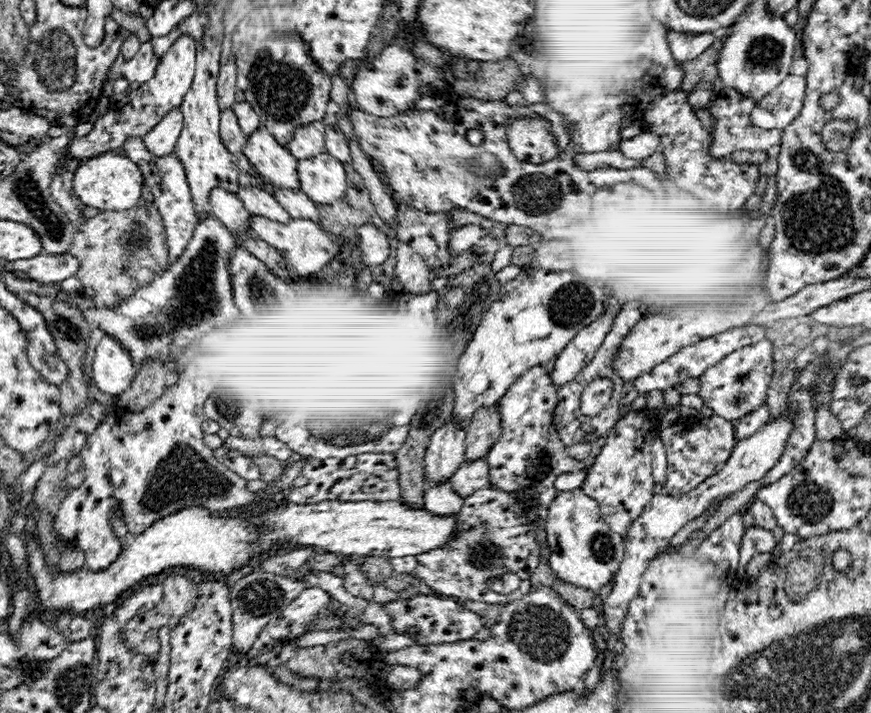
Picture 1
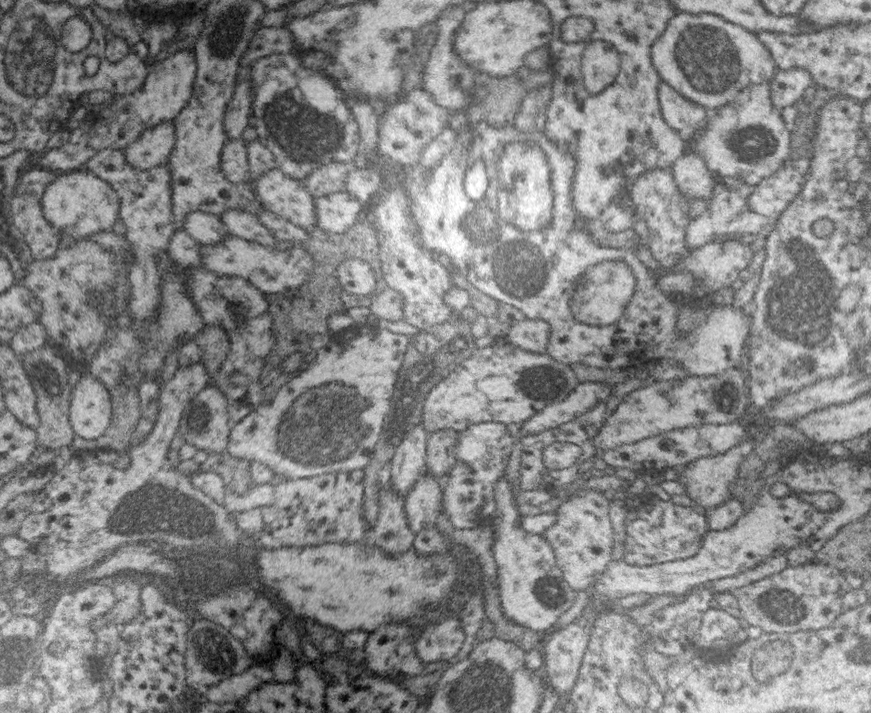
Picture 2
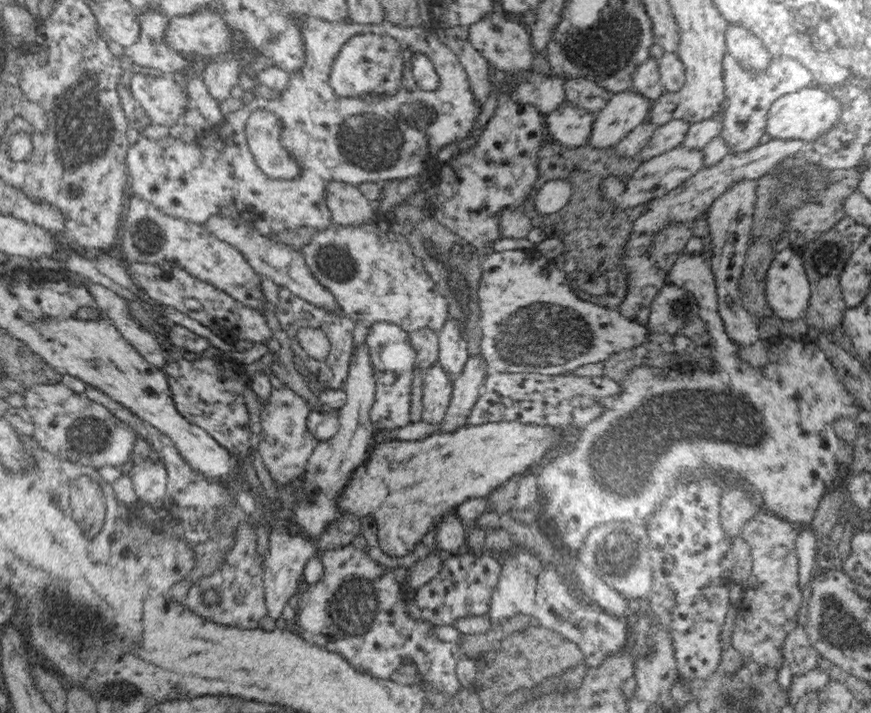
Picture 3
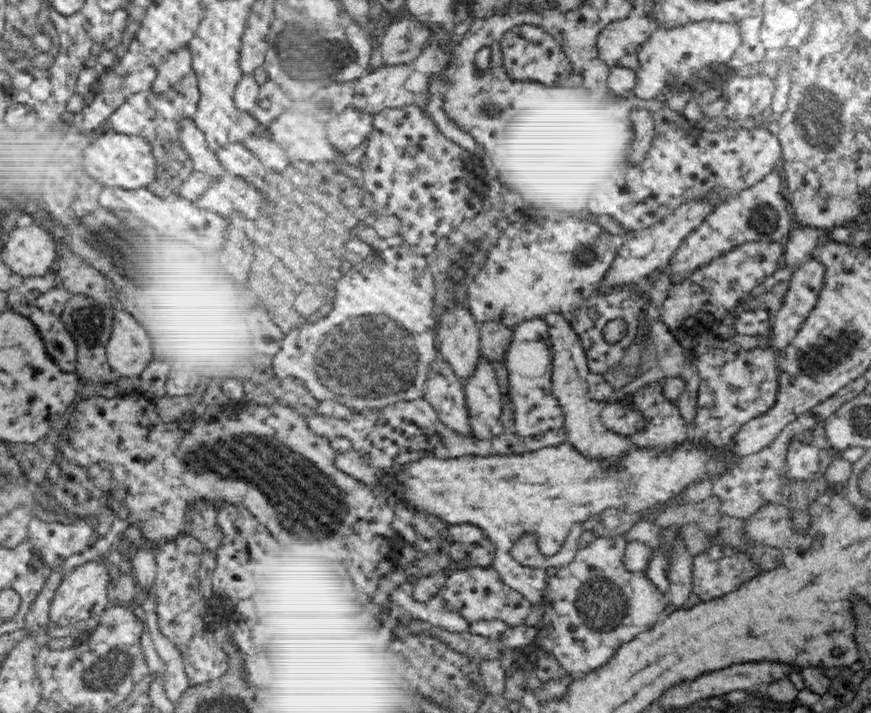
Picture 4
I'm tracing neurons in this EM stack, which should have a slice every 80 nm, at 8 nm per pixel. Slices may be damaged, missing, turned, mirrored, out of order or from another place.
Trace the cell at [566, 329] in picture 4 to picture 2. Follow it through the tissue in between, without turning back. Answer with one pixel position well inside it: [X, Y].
[533, 594]

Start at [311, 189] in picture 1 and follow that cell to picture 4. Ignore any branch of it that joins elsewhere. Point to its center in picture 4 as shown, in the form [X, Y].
[346, 130]

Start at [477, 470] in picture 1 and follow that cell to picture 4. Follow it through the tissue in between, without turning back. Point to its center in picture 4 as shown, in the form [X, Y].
[482, 397]

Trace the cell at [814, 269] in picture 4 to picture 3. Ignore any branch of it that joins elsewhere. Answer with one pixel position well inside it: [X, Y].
[144, 343]

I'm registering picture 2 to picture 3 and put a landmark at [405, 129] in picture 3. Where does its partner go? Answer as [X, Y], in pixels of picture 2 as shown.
[490, 247]

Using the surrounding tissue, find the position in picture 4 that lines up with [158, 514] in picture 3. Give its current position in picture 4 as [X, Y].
[799, 490]

